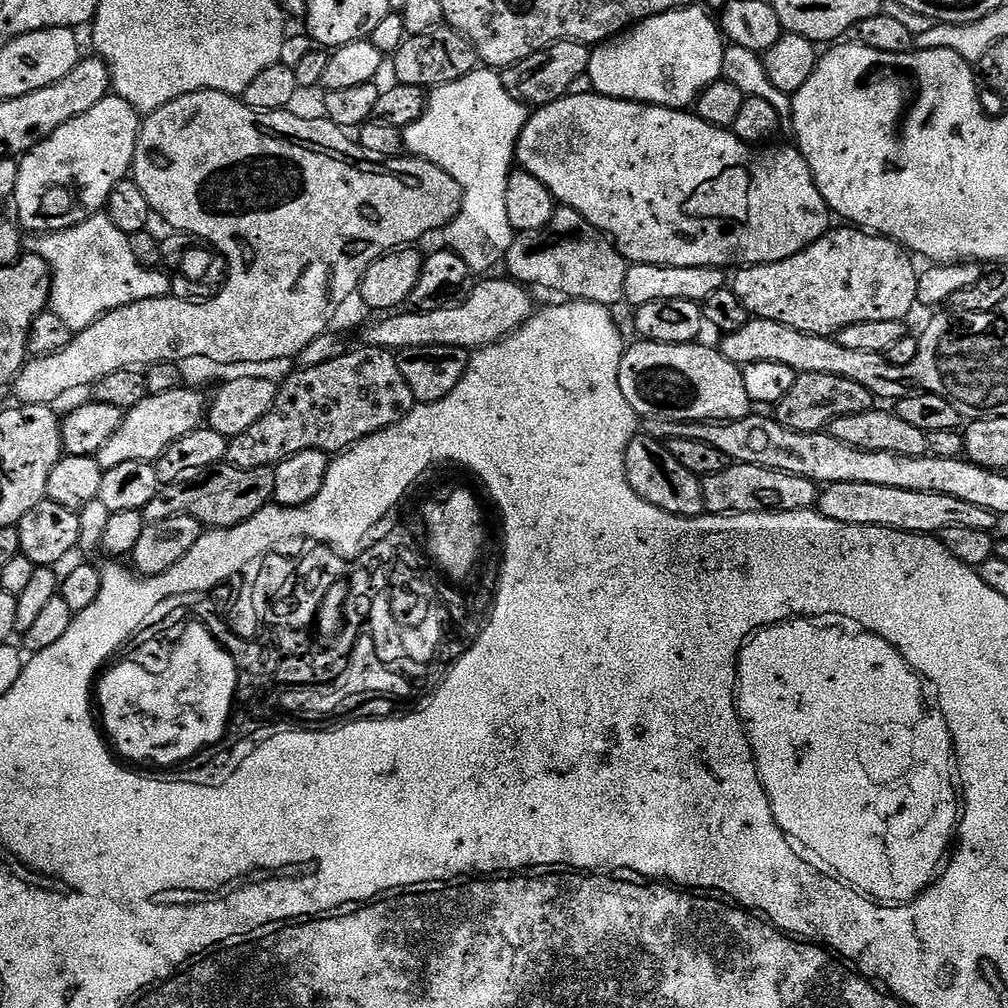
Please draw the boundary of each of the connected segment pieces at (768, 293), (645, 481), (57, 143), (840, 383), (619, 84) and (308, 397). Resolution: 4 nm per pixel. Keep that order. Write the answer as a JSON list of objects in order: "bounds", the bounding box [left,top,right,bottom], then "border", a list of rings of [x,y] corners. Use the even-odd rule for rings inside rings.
[{"bounds":[730,226,918,337],"border":[[[855,226],[840,227],[844,228],[833,227],[822,238],[818,238],[818,242],[782,262],[741,267],[733,275],[737,275],[733,280],[731,277],[730,287],[734,294],[738,294],[738,302],[746,306],[749,317],[782,322],[782,326],[790,326],[799,332],[830,337],[835,337],[846,326],[854,326],[858,322],[907,321],[912,308],[917,307],[918,290],[918,268],[912,265],[913,257],[908,249],[875,232],[865,232]]]},{"bounds":[624,434,705,516],"border":[[[637,434],[626,450],[624,469],[626,478],[630,482],[634,494],[638,494],[638,498],[675,516],[705,515],[701,477],[690,474],[690,470],[686,470],[686,466],[677,462],[674,454],[670,454],[667,443]]]},{"bounds":[14,94,141,234],"border":[[[109,94],[102,98],[102,102],[98,102],[98,106],[86,110],[86,114],[78,114],[78,118],[70,118],[70,122],[58,126],[54,134],[34,146],[31,152],[24,153],[19,161],[18,186],[14,197],[14,216],[21,229],[31,234],[61,232],[97,215],[107,205],[110,190],[114,190],[114,186],[118,186],[118,182],[122,182],[131,173],[141,123],[141,113],[130,106],[130,102],[118,95]]]},{"bounds":[774,373,874,432],"border":[[[799,373],[793,388],[786,398],[774,406],[774,418],[782,426],[795,432],[822,432],[834,418],[842,418],[848,414],[862,414],[873,411],[874,398],[866,386],[858,386],[858,382],[850,382],[850,378],[838,378],[834,374]]]},{"bounds":[588,6,726,109],"border":[[[693,6],[691,8],[676,8],[673,12],[666,14],[658,14],[654,18],[646,18],[640,24],[633,24],[631,28],[627,28],[620,35],[605,40],[603,44],[597,44],[591,49],[592,57],[588,63],[588,74],[592,83],[592,91],[599,96],[609,96],[610,98],[618,98],[619,100],[633,100],[639,104],[653,104],[654,106],[666,106],[667,108],[691,109],[695,105],[696,100],[700,97],[700,92],[706,86],[710,86],[714,81],[721,79],[721,70],[723,66],[723,56],[726,49],[726,41],[721,33],[719,23],[715,19],[712,20],[708,16],[709,13],[703,7]]]},{"bounds":[227,346,417,470],"border":[[[360,346],[357,352],[345,351],[344,356],[334,358],[334,362],[322,362],[322,366],[295,371],[277,387],[274,406],[270,406],[268,413],[258,418],[250,430],[242,430],[242,434],[229,439],[227,463],[242,470],[254,470],[272,468],[302,450],[339,454],[362,442],[362,438],[370,438],[370,434],[378,434],[402,422],[402,418],[417,405],[414,394],[410,394],[410,386],[406,386],[406,378],[402,378],[402,370],[398,370],[396,356],[386,348]]]}]

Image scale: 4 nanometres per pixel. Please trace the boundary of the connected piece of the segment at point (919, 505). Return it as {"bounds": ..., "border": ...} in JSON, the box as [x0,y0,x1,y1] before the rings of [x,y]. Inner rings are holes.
{"bounds":[818,482,998,534],"border":[[[870,482],[827,485],[819,493],[818,510],[826,518],[834,518],[834,522],[846,522],[850,526],[878,526],[921,534],[939,534],[950,526],[970,526],[970,530],[992,532],[998,524],[998,518],[990,510],[970,506],[970,502],[962,502],[962,498],[950,498],[950,494],[894,490],[894,486],[870,486]]]}

